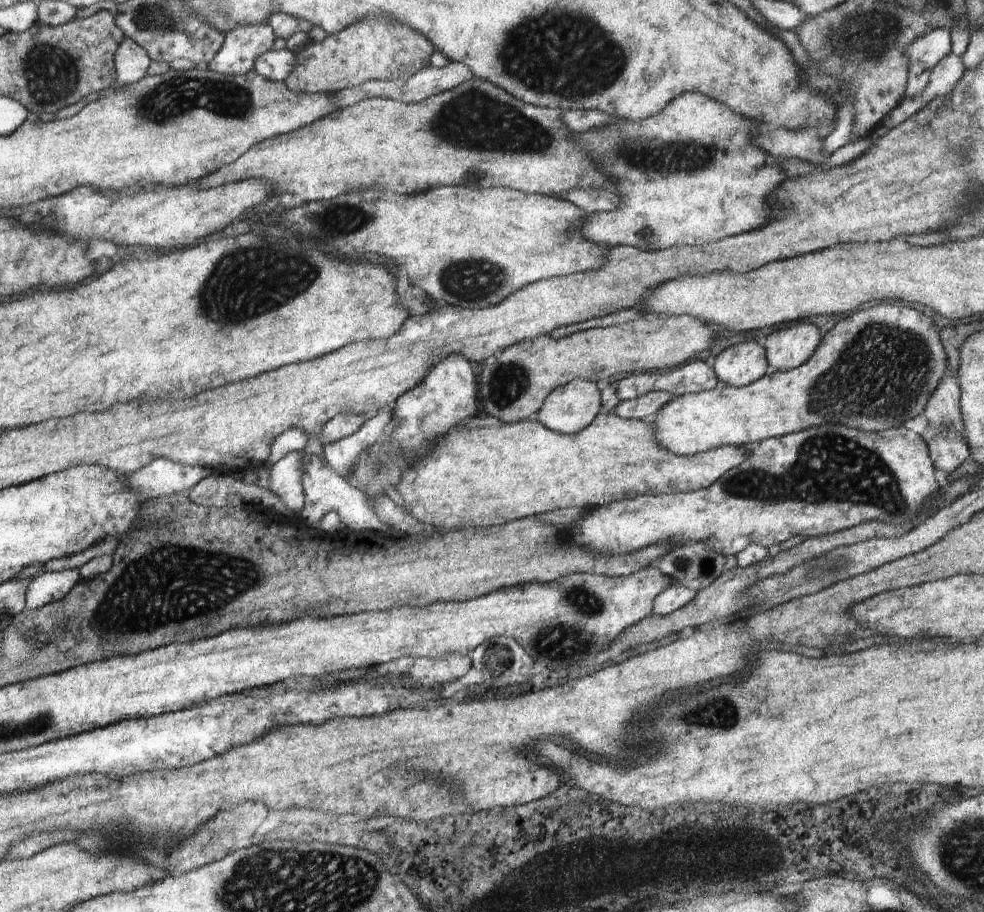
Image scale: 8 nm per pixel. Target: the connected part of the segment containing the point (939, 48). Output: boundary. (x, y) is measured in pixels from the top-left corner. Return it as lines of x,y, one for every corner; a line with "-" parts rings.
936,28
908,44
906,47
906,58
908,58
906,98
920,96
926,90
932,68
950,52
952,52
952,40
950,30
946,28

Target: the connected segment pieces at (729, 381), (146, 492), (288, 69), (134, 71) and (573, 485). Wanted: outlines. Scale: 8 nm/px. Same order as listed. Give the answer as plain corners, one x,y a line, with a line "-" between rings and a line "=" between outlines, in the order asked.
755,341
731,346
709,363
720,383
733,387
743,387
760,380
768,368
764,347
=
166,458
153,460
130,475
130,486
144,500
155,499
194,488
213,471
204,466
181,465
=
288,49
272,50
256,58
254,70
266,80
286,82
296,66
296,56
=
130,38
120,42
114,54
114,62
119,87
142,80
148,75
148,67
152,64
146,51
=
614,413
607,415
598,414
596,418
589,424
584,430
572,434
572,436
566,436
559,432
554,432
549,428
546,428
540,421
532,422
532,420
525,420
515,423
500,423
500,426
496,427
482,427
472,428
466,430
466,428
458,428
456,432
448,432
446,436
446,444
444,440
436,440
436,444
432,444
432,450
426,452
426,458
418,458
412,462
412,470
408,468
408,472
402,472
400,476
400,482
396,484
394,488
394,498
403,508
404,512
408,512
412,518
420,520
420,522
428,522
428,524
436,524
436,528
456,528
456,526
494,526
494,524
504,524
504,522
512,522
512,520
518,520
518,518
526,518
526,516
536,516
536,514
544,514
544,512
552,512
556,508
566,508
566,506
606,506
606,504
612,504
612,502
620,502
620,500
631,500
636,498
637,495
669,495
676,493
684,493
701,488
706,488
708,485
714,484
721,476
724,476
725,472
740,466
746,458
748,458
748,451
752,448
746,448
742,446
722,446
708,452
701,452
692,456
678,455
674,452
668,452
666,448
662,448
658,442
656,442
656,436
654,436
654,424
650,420
638,420
638,419
626,419
618,416

